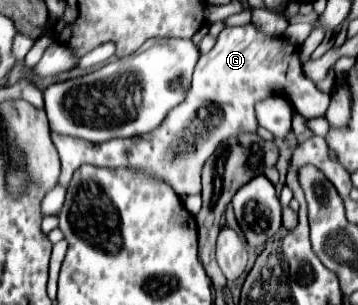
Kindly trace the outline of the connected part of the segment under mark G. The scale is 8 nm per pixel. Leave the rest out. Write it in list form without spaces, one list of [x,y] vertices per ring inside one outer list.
[[[251,24],[225,28],[217,38],[215,48],[199,58],[199,64],[193,72],[193,86],[187,92],[185,102],[173,108],[163,124],[149,134],[91,144],[87,140],[51,132],[53,144],[61,156],[59,184],[69,186],[73,172],[81,164],[93,164],[103,168],[131,168],[145,172],[171,184],[179,196],[201,194],[203,162],[223,140],[257,131],[254,108],[259,100],[267,98],[267,90],[271,94],[287,94],[303,118],[323,116],[329,108],[329,96],[319,92],[315,84],[303,74],[299,48],[287,44],[287,40],[275,38],[283,36],[263,36]]]

